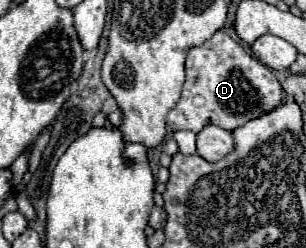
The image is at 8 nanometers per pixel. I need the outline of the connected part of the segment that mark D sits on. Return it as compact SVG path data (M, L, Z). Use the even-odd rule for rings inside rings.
M223 30L215 32L205 44L189 50L185 74L187 80L183 84L181 98L167 116L173 130L191 130L197 134L207 124L235 130L283 102L283 88L271 68L247 54L243 46Z

